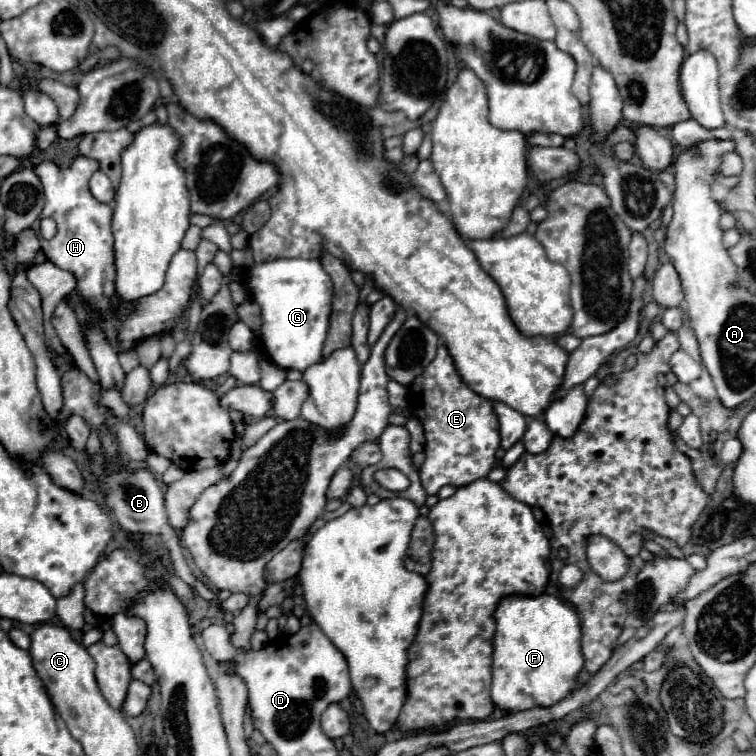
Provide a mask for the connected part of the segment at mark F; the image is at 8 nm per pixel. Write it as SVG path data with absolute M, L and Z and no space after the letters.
M504 596L494 612L496 636L494 636L494 662L492 662L492 702L502 710L526 710L530 706L550 706L558 698L566 698L576 686L576 676L582 670L580 650L580 618L572 604L552 596Z

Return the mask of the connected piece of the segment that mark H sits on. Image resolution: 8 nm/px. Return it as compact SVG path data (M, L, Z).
M76 156L68 168L60 168L54 162L44 160L34 170L44 186L46 196L40 220L52 218L58 224L58 232L52 240L40 238L44 254L56 266L70 270L78 278L78 290L82 296L90 300L96 310L110 316L110 306L118 302L118 296L114 294L114 240L110 228L112 208L108 204L94 202L94 196L88 188L92 174L98 170L98 162Z

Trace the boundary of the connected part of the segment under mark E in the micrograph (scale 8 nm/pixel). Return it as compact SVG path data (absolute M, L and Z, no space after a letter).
M444 344L438 346L436 358L412 382L408 406L424 426L426 460L420 468L420 480L426 494L438 494L438 490L446 484L466 486L478 478L488 476L500 446L498 418L494 414L492 402L478 396L464 384Z

